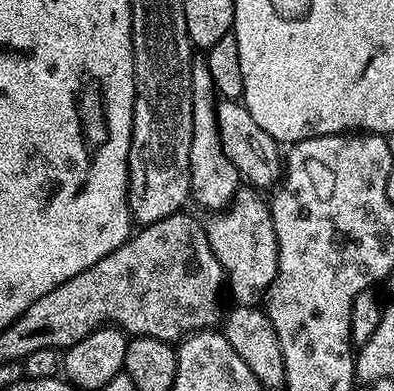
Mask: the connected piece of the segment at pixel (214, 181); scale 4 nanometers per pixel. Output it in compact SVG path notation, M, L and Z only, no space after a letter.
M197 59L192 62L190 79L193 95L193 134L190 140L191 197L201 206L211 209L210 212L222 212L230 206L238 194L241 178L237 169L229 163L221 145L220 128L217 127L216 117L217 94L206 60Z

